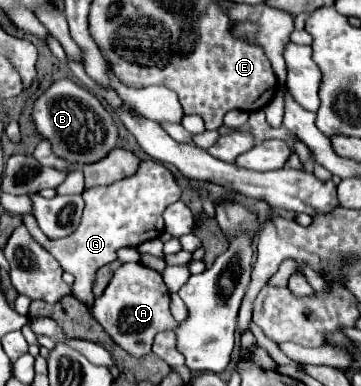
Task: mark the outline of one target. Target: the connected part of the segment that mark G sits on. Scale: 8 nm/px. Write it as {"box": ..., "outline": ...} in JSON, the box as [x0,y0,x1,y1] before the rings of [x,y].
{"box":[23,159,181,309],"outline":[[[147,159],[141,163],[139,171],[127,179],[119,179],[105,187],[91,187],[83,193],[85,209],[83,219],[79,227],[63,237],[63,239],[49,239],[43,235],[43,231],[37,227],[37,221],[33,215],[23,215],[23,223],[33,239],[39,241],[41,247],[45,247],[63,267],[63,271],[69,271],[75,281],[71,285],[73,297],[81,301],[87,309],[91,309],[93,303],[93,281],[95,273],[117,259],[117,251],[121,247],[137,247],[149,239],[161,237],[163,233],[163,211],[169,203],[179,201],[181,187],[177,185],[173,173],[157,163],[155,159]]]}

